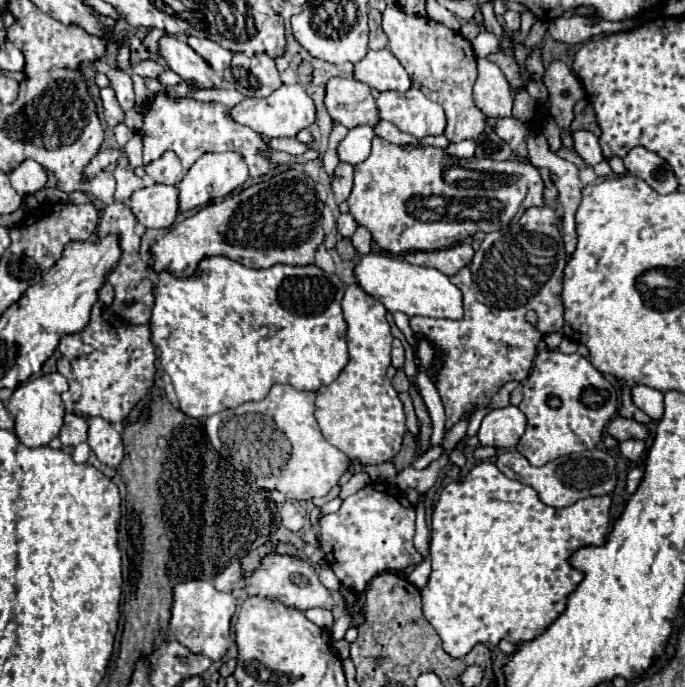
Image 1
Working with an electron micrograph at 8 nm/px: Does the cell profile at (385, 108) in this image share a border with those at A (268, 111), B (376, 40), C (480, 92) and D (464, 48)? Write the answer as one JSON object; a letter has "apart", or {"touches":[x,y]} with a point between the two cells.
{"A":"apart","B":"apart","C":"apart","D":{"touches":[434,102]}}

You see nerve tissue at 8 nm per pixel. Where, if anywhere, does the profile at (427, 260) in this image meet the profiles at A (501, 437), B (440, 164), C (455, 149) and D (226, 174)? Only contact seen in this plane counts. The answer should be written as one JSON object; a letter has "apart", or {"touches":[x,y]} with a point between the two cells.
{"A":"apart","B":{"touches":[432,250]},"C":"apart","D":"apart"}

